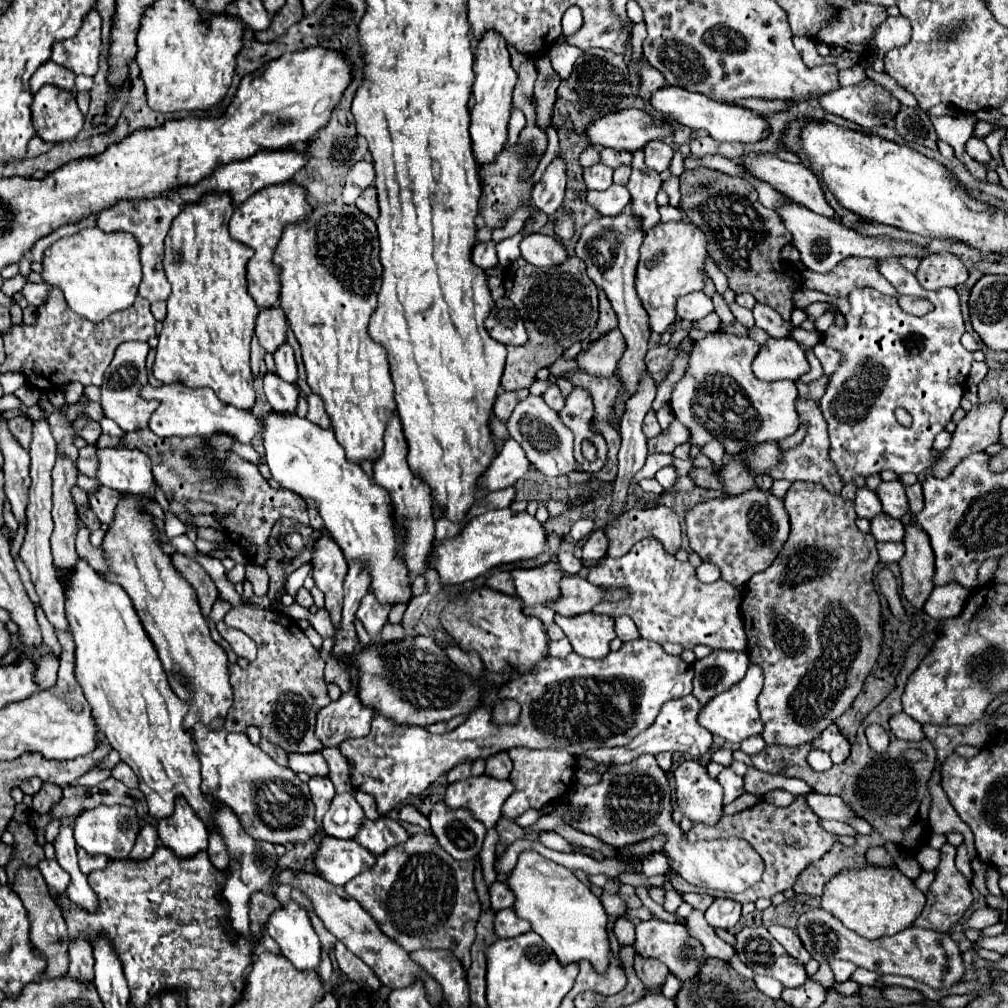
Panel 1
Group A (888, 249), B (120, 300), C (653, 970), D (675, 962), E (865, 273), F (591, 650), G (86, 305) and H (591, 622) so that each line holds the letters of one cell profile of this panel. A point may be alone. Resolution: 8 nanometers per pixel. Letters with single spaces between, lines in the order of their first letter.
A
B G
C
D
E
F H

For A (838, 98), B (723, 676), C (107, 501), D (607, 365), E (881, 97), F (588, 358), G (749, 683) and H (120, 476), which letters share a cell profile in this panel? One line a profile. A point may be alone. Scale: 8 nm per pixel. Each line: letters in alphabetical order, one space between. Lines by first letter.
A E
B
C
D F
G
H

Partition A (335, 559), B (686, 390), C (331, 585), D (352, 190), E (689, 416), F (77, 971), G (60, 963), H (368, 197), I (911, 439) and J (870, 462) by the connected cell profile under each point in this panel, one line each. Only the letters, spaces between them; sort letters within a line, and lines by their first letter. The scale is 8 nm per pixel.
A C
B E
D
F
G
H
I J

